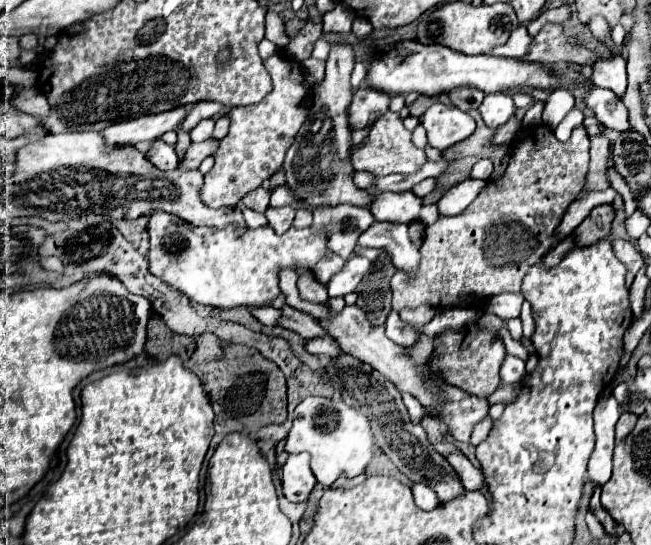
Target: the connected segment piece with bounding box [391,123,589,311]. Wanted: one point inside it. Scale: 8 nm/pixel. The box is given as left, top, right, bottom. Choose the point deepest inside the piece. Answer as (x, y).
(486, 250)

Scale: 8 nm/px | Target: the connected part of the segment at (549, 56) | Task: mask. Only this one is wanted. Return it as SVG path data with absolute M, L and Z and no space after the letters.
M547 23L535 35L529 51L523 59L537 61L537 63L553 63L553 61L571 61L571 63L587 63L597 59L589 49L583 45L569 45L567 35L563 33L561 25Z

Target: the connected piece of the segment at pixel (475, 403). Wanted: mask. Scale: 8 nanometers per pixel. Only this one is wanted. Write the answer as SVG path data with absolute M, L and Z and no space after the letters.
M347 305L343 311L331 311L329 317L321 319L323 327L329 331L329 335L339 343L343 353L353 355L355 359L361 359L363 363L371 365L373 369L377 369L383 377L391 379L399 391L407 391L413 397L417 397L421 401L421 405L427 409L429 415L441 419L447 425L447 431L453 435L455 441L469 441L471 429L477 421L481 421L483 417L487 417L489 413L489 405L487 399L479 399L475 395L463 393L457 387L447 385L445 389L445 397L443 397L443 387L433 379L431 371L427 369L427 361L429 355L433 352L436 336L421 336L419 341L411 348L401 347L397 343L393 343L391 339L385 337L385 329L383 327L371 327L371 323L367 321L367 315L363 309L359 309L357 305Z

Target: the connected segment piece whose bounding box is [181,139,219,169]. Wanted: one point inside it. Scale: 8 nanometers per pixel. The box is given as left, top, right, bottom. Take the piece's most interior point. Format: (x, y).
(197, 152)

